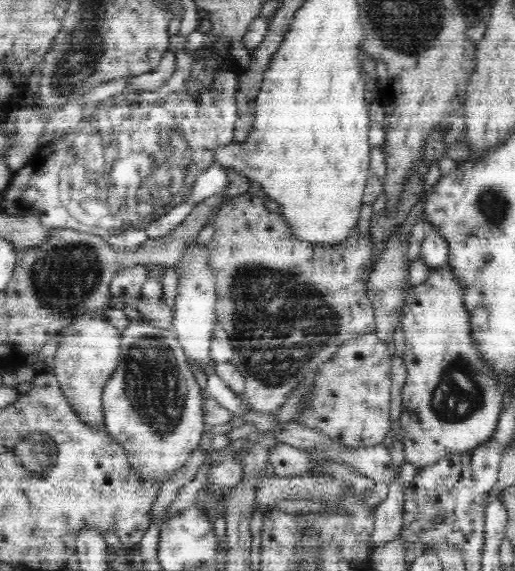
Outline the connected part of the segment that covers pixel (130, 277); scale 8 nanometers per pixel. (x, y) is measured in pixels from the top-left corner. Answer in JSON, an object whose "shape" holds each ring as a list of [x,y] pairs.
{"shape":[[[133,265],[117,273],[109,286],[111,307],[134,306],[141,298],[141,288],[150,275],[145,265]]]}

